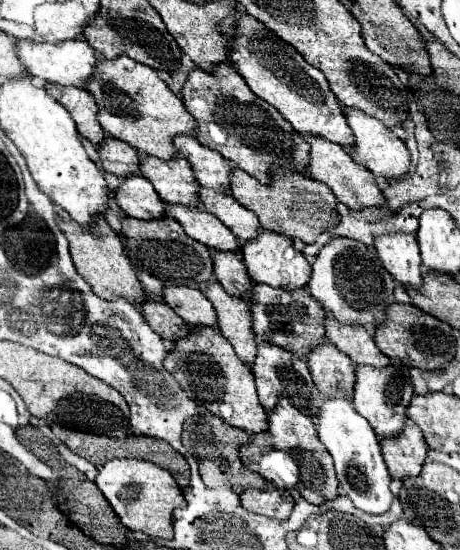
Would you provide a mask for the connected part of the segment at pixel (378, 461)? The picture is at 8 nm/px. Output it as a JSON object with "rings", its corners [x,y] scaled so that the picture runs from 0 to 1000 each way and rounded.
{"rings":[[[728,707],[715,722],[698,729],[698,740],[689,747],[689,787],[693,802],[707,809],[728,838],[741,896],[750,896],[767,911],[767,918],[793,933],[837,933],[854,911],[854,900],[846,893],[850,864],[841,860],[820,791],[811,776],[789,762],[789,755],[772,747],[763,722],[750,718],[741,707]]]}

